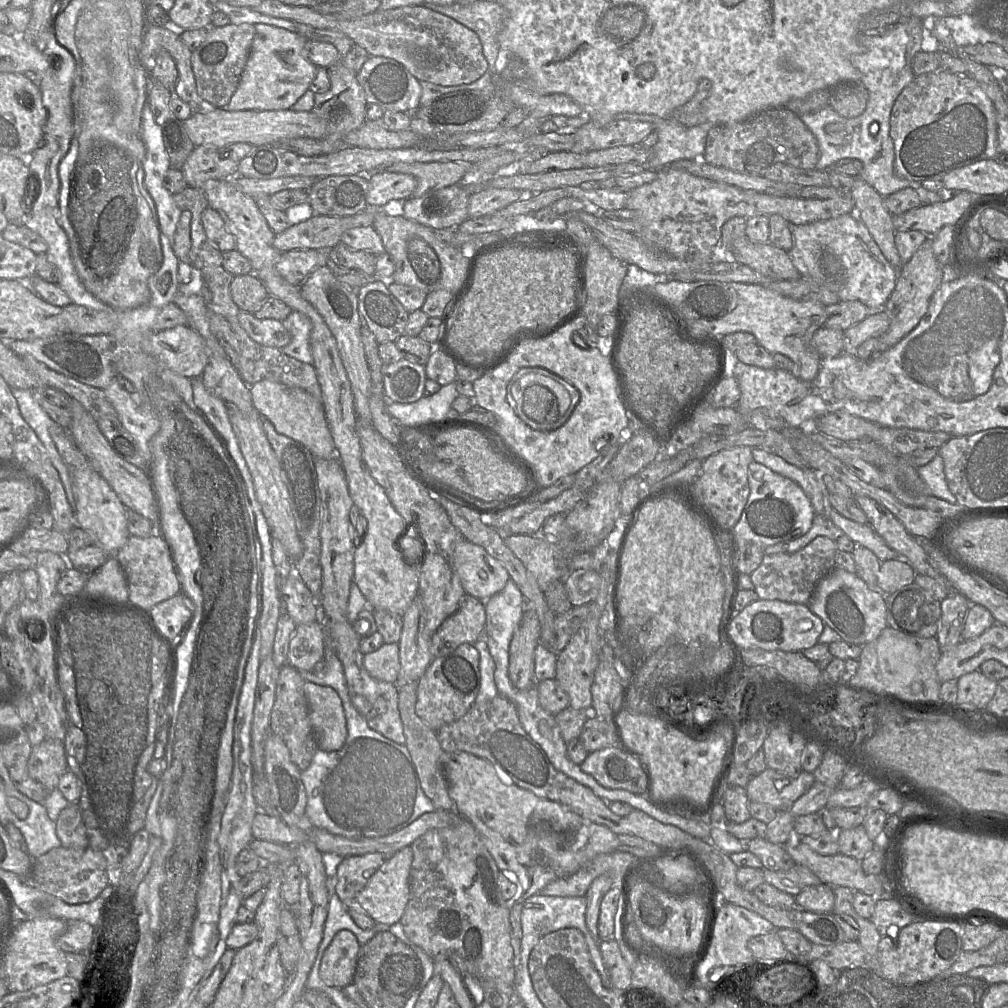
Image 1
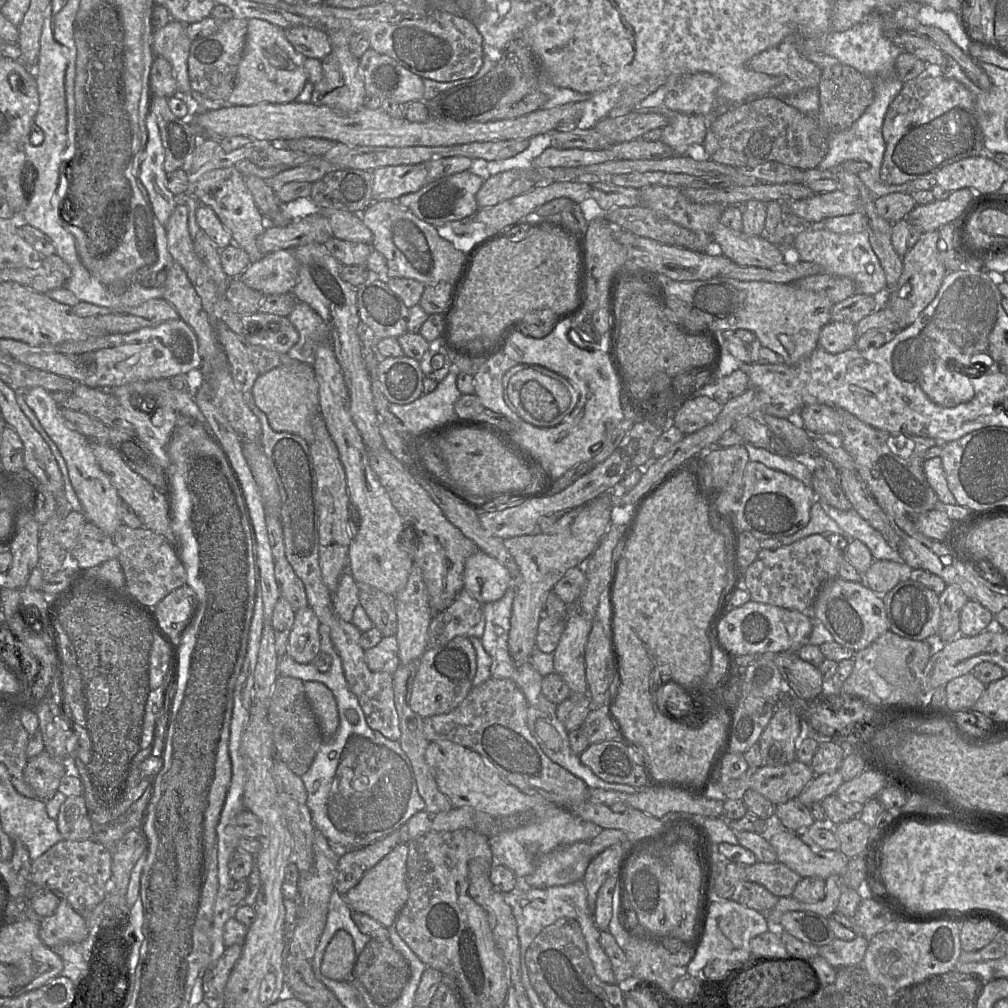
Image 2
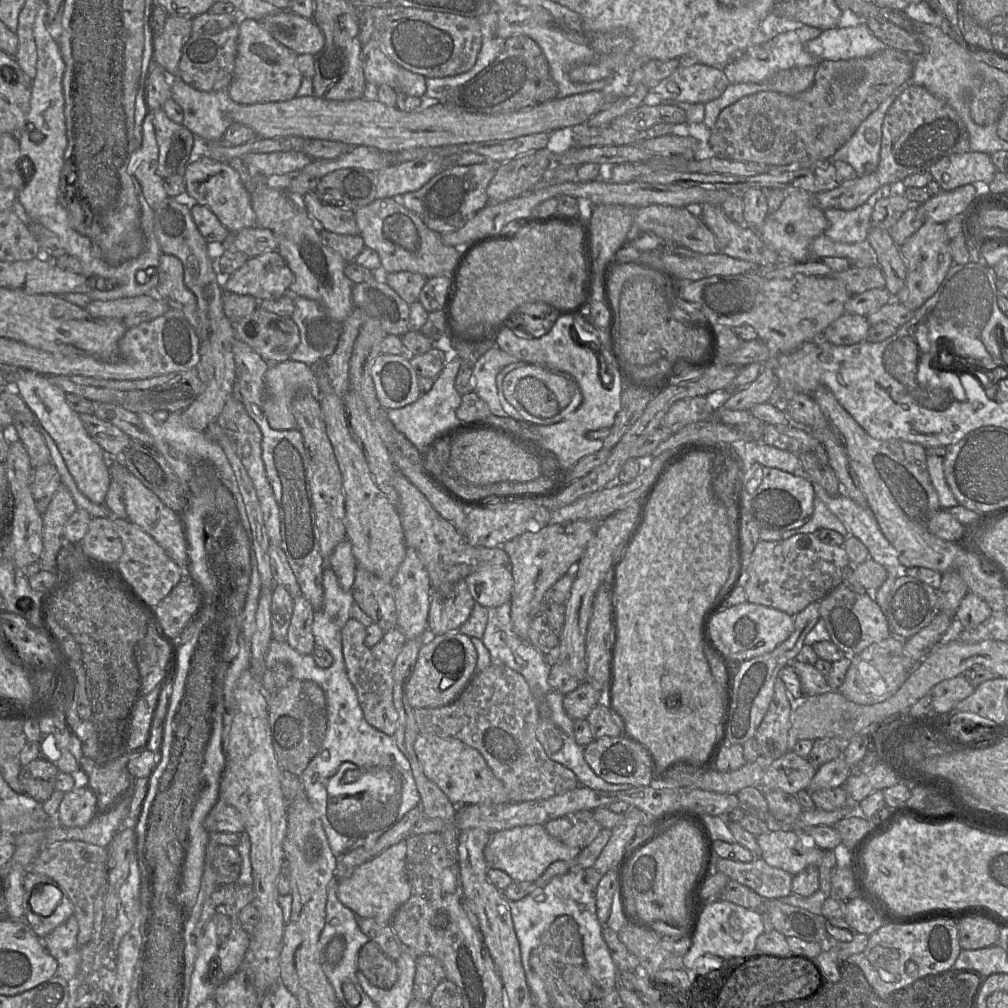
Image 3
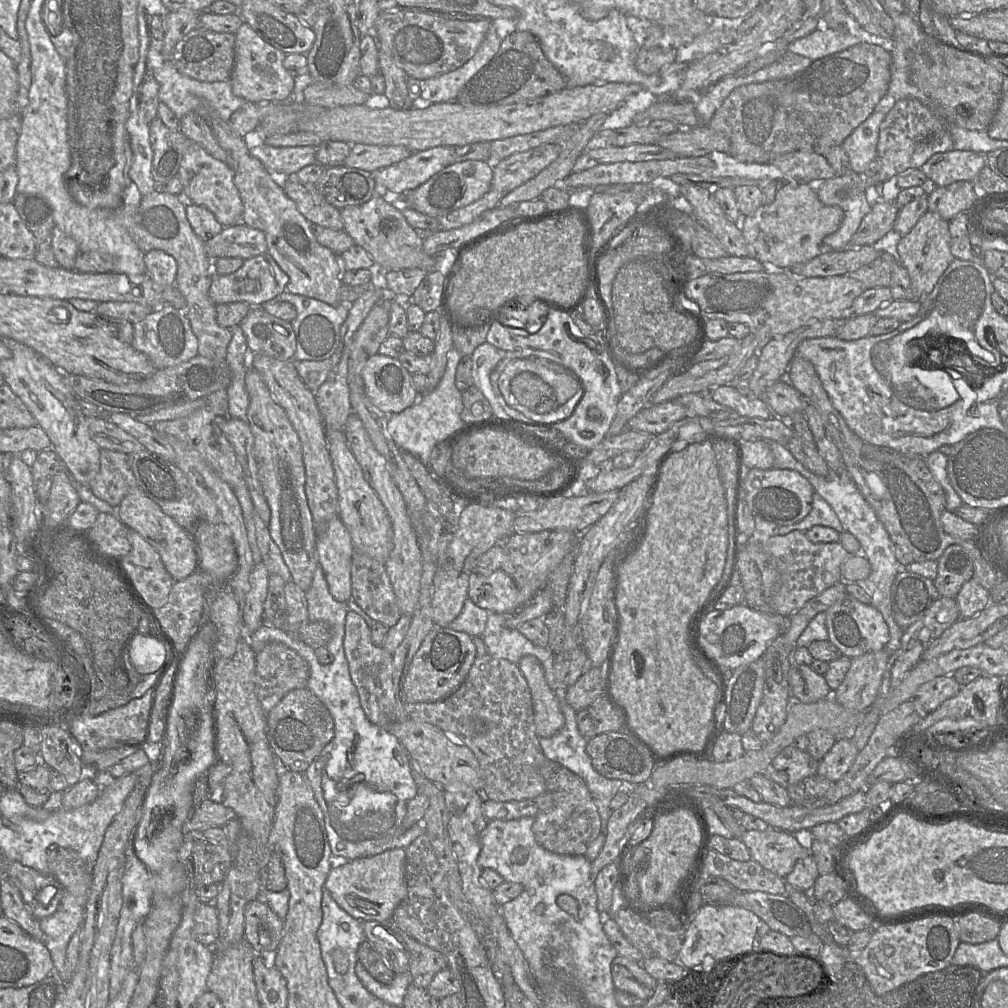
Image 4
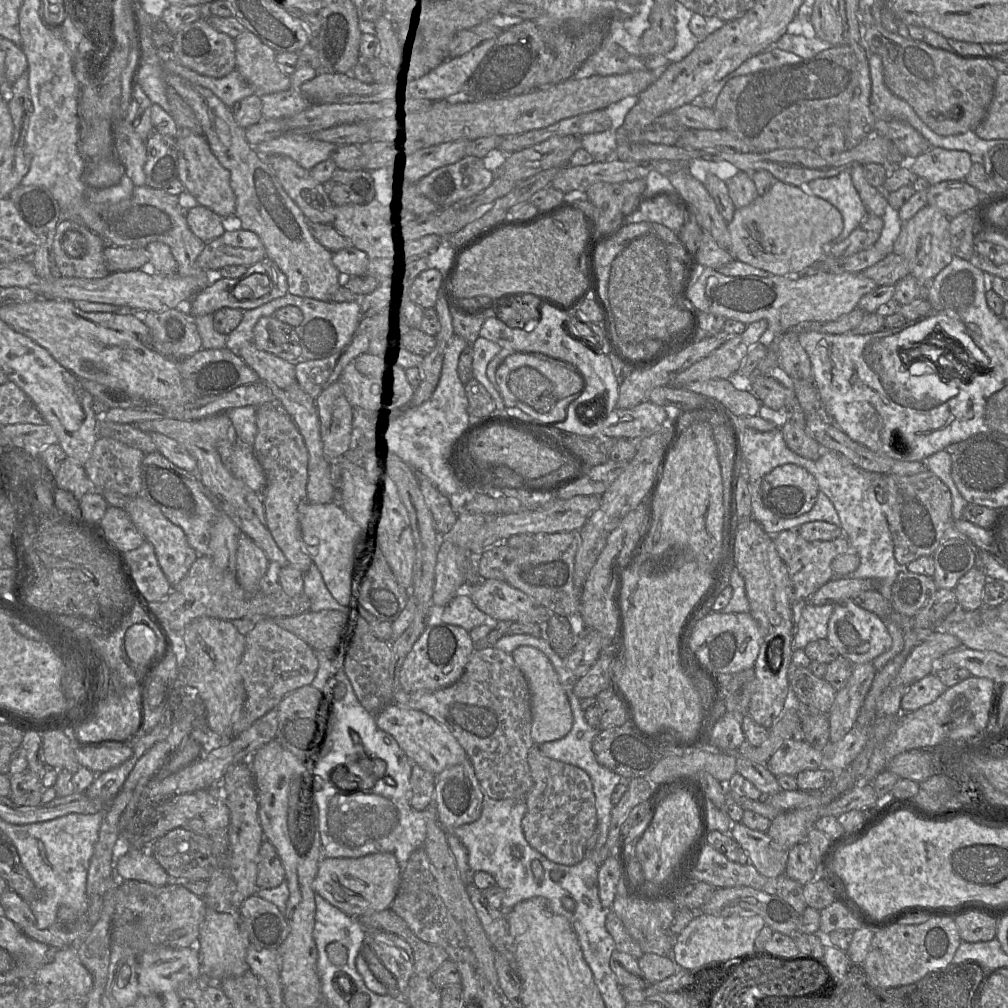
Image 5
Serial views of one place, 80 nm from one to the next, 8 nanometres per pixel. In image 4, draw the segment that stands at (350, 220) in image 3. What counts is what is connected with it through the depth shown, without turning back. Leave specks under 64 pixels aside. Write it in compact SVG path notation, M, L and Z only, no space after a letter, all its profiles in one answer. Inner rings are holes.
M294 173L288 175L283 190L310 223L333 230L343 230L340 209L329 204L318 192L315 184L300 182L297 173Z

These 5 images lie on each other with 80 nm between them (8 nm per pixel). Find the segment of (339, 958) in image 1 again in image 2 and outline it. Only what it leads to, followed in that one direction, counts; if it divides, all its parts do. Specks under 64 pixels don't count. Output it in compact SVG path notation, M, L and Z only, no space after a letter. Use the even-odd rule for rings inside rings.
M339 930L325 949L321 973L336 981L351 980L356 958L352 936L345 930Z

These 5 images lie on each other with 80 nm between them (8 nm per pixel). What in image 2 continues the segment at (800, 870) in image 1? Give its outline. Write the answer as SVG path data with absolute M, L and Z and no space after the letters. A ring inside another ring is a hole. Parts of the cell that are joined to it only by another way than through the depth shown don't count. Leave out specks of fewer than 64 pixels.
M756 862L745 866L745 871L747 882L759 884L779 898L792 896L796 885L802 879L800 875L779 862Z

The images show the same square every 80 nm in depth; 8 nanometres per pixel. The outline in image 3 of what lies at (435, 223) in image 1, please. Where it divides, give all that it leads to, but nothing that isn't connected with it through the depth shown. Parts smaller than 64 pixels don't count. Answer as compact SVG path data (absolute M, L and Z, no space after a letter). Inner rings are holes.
M489 163L469 166L455 166L441 171L423 187L403 195L402 205L421 219L468 221L489 204L487 187L495 175Z

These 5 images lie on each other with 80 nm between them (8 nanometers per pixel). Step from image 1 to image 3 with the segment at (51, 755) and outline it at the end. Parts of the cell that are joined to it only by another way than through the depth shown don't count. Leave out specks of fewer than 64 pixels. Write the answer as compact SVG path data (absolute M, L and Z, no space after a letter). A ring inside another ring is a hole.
M39 757L22 766L19 781L25 794L43 804L54 792L55 780L59 772L54 764Z

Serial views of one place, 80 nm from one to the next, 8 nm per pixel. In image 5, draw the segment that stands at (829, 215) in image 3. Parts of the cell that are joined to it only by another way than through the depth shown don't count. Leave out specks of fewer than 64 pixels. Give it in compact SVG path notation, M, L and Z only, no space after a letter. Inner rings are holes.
M844 170L830 178L818 178L808 182L806 190L835 206L842 214L844 228L832 244L846 239L866 217L867 211L853 185L850 170Z

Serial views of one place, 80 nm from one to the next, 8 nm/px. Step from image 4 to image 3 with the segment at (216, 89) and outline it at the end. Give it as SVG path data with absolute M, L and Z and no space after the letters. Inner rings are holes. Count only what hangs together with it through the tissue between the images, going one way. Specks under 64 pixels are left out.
M179 76L171 77L171 86L171 99L179 104L184 112L182 124L198 139L205 142L221 140L232 124L230 113L242 106L230 98L228 89L213 92L200 91L185 83Z

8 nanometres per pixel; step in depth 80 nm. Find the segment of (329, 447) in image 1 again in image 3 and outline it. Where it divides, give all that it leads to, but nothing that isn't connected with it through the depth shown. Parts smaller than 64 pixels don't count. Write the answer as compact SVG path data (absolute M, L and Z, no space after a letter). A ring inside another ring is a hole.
M293 360L270 364L265 373L266 398L264 414L271 428L291 430L297 428L291 402L295 392L307 388L317 394L318 373L311 366Z

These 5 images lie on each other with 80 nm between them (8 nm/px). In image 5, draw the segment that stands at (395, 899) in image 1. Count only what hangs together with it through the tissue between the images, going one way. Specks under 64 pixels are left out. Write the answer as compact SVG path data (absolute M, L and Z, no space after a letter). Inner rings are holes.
M392 853L359 858L323 858L312 888L316 894L352 918L391 908L398 893L402 869Z

